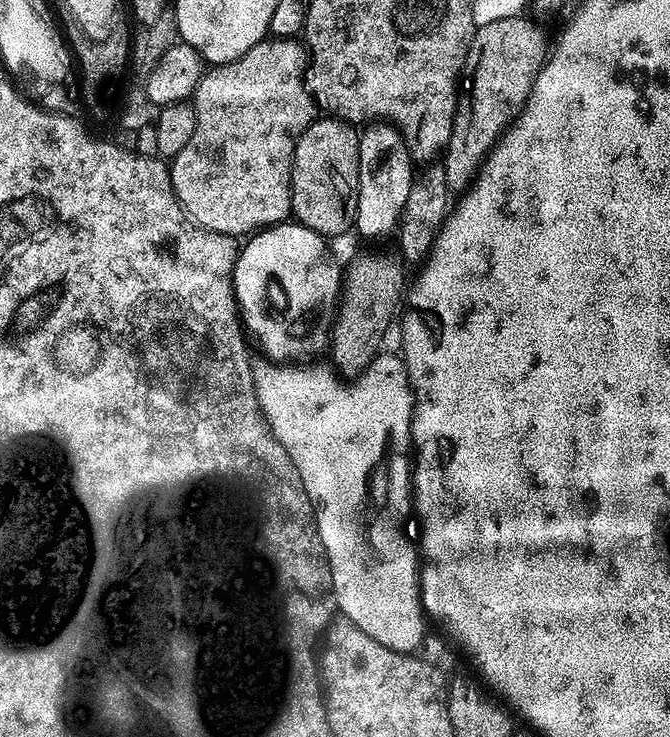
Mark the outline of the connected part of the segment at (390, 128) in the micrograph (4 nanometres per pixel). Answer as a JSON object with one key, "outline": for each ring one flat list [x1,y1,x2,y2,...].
{"outline":[[372,122,360,132,360,169,358,170,358,210,355,231,364,236,380,236,397,227,414,179,414,161,404,136,395,124]]}

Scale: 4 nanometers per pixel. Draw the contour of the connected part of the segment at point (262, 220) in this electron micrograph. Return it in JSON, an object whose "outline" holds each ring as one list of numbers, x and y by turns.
{"outline":[[265,38,261,44,254,47,242,58,238,58,229,64,215,65,211,70,205,71,201,76,194,93,194,107,198,126,194,126,194,134,190,142,182,149,182,154,171,157,170,171,172,173,172,185,178,202,202,228,209,228,223,236,235,236,237,238,247,237,257,230,271,228,273,224,285,223,292,216,292,159,298,138,311,126,313,120,318,116,318,105,308,91,306,73,308,71,309,55,305,45,296,38]]}

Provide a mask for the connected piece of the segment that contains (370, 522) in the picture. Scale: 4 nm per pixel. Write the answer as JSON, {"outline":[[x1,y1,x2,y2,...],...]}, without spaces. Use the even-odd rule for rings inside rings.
{"outline":[[377,354,375,358,372,359,368,363,368,367,364,369,358,376,355,377,351,382,346,382,350,384,343,384,342,381,339,380,341,377,337,375,335,371,331,367,328,368,282,368,286,366,281,366,279,363,276,362,268,362,268,365,265,368,257,367,255,369,254,375,256,377,256,397,258,398,258,402,260,403,260,410,264,414,265,420,268,421,268,429,272,431,274,434,274,438,277,440,280,445,286,450,286,454,290,454,290,458,294,463,296,463,296,469,298,470,298,474,300,475,300,481,302,482,302,486,306,490,306,494,308,495,309,500,312,502,312,511,314,513,314,519,316,522,316,532,320,535,320,544,324,548,324,554,328,558,328,569,330,570,330,574,332,575,332,594,334,597,334,604,335,607,338,609,339,615,345,616,345,618,349,619,350,622,354,624,354,626,362,629,366,634,370,636,370,638,376,640,384,647,389,647,392,651,398,651,402,653,415,653,417,651,416,647,419,646,420,643,424,640,424,620,426,621,426,613,422,607,422,601,420,598,420,577,418,575,418,548,415,543,408,544,408,540,404,537,404,532,400,529,400,523,404,520,404,515,407,512,410,512,410,509,413,507,414,500,413,497,410,495,409,488,410,488,410,476,409,473,406,471,404,472,404,455,409,455,410,452,410,441,412,438,412,410,414,407,414,397,412,394,412,387,408,385,408,372,404,369,404,362,403,359,399,355,396,356,384,356,385,354],[384,456,388,459,388,464,384,464,380,468,381,476,380,476,380,496,376,496,376,467,379,466,380,463,383,462]]}

